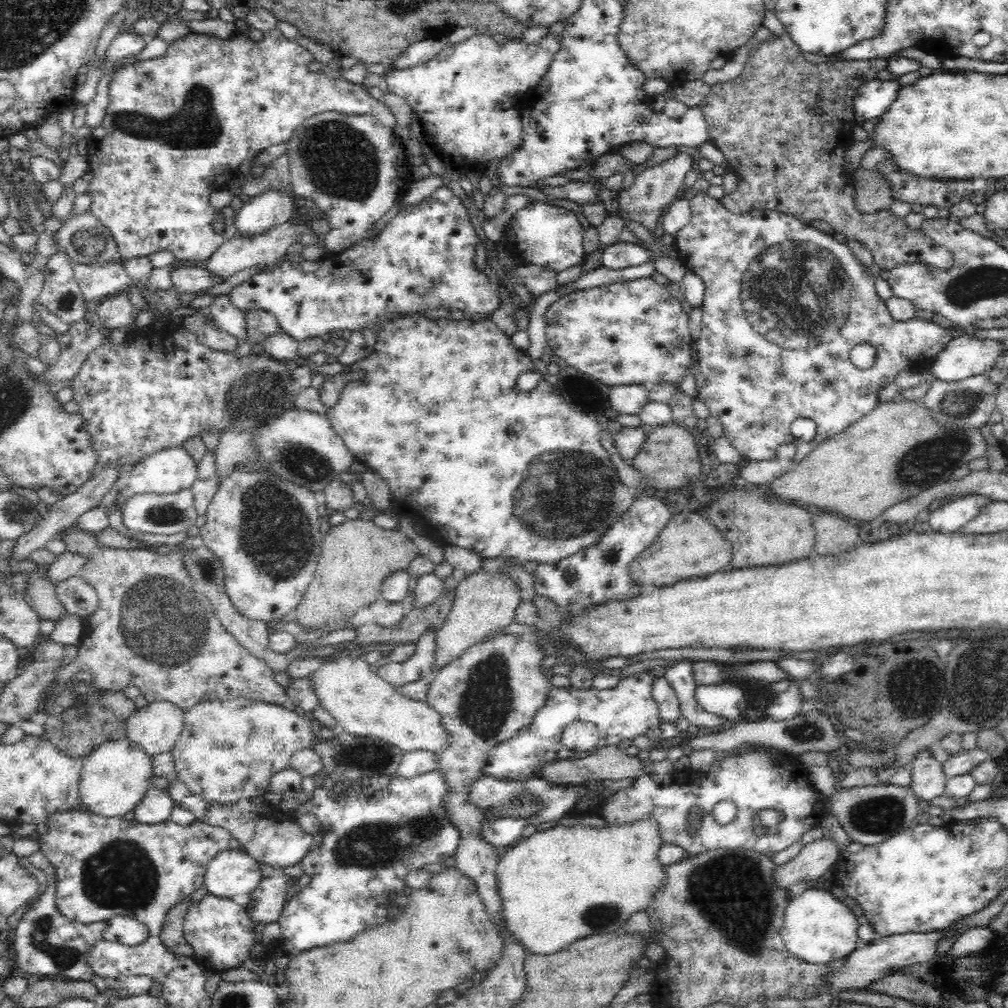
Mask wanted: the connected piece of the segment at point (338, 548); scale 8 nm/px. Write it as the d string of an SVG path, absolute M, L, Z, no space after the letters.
M346 519L323 535L320 556L314 578L306 594L294 609L295 622L305 631L328 634L337 629L356 629L354 616L381 598L384 580L391 574L404 571L419 555L415 543L397 528L378 528L372 520Z

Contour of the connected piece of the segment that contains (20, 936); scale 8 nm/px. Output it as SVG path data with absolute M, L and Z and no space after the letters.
M36 852L27 860L34 868L46 873L47 880L46 890L29 903L28 910L15 927L15 941L13 943L16 954L14 954L14 963L18 966L17 969L31 980L56 978L57 980L91 981L96 974L87 963L86 957L89 950L98 941L104 940L114 942L119 946L138 948L138 945L148 938L146 926L142 922L126 916L114 916L108 921L86 924L82 934L72 934L68 938L62 938L62 934L58 934L58 930L62 926L73 925L76 922L64 917L64 914L56 906L56 870L44 852Z

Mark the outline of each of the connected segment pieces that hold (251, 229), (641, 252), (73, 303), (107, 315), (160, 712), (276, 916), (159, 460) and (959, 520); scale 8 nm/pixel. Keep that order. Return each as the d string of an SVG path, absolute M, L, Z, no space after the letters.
M269 190L244 203L235 214L235 234L261 235L270 227L288 222L295 213L295 201L288 193Z
M614 243L603 250L600 266L608 270L622 270L640 266L650 261L650 257L650 252L636 244Z
M64 248L58 249L58 253L48 259L43 276L43 286L37 298L40 304L44 304L69 326L85 317L89 308L76 282L72 261Z
M124 292L102 300L94 308L101 324L108 330L130 327L137 321L137 309Z
M154 701L127 718L125 738L151 757L171 752L183 729L184 711L171 702Z
M276 871L260 881L259 887L249 896L252 900L254 898L257 900L257 905L248 912L253 922L260 921L266 924L279 922L282 909L288 900L286 894L290 880L291 876Z
M182 447L172 450L156 451L135 465L124 465L118 470L116 482L110 486L110 490L100 498L98 508L108 514L113 510L121 512L123 503L135 494L154 493L155 495L176 494L179 490L188 490L197 479L196 463L188 456Z
M963 495L958 500L937 503L929 515L930 528L935 533L956 533L990 501L982 495Z

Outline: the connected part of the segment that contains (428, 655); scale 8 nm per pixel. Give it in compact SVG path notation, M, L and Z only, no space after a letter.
M427 637L416 642L416 650L410 660L403 663L388 662L374 669L378 677L385 679L395 689L402 685L429 679L433 675L435 641Z

